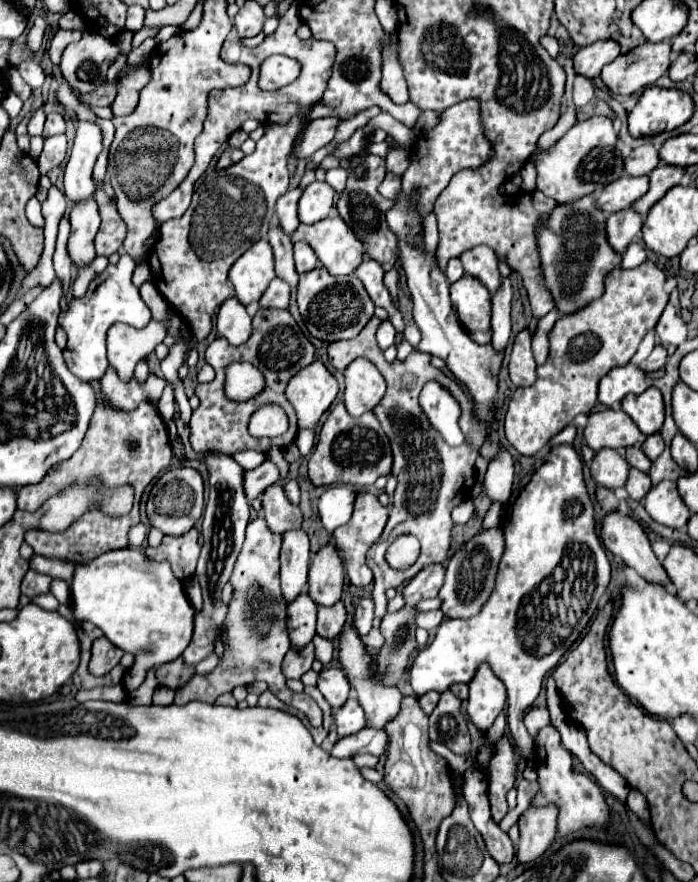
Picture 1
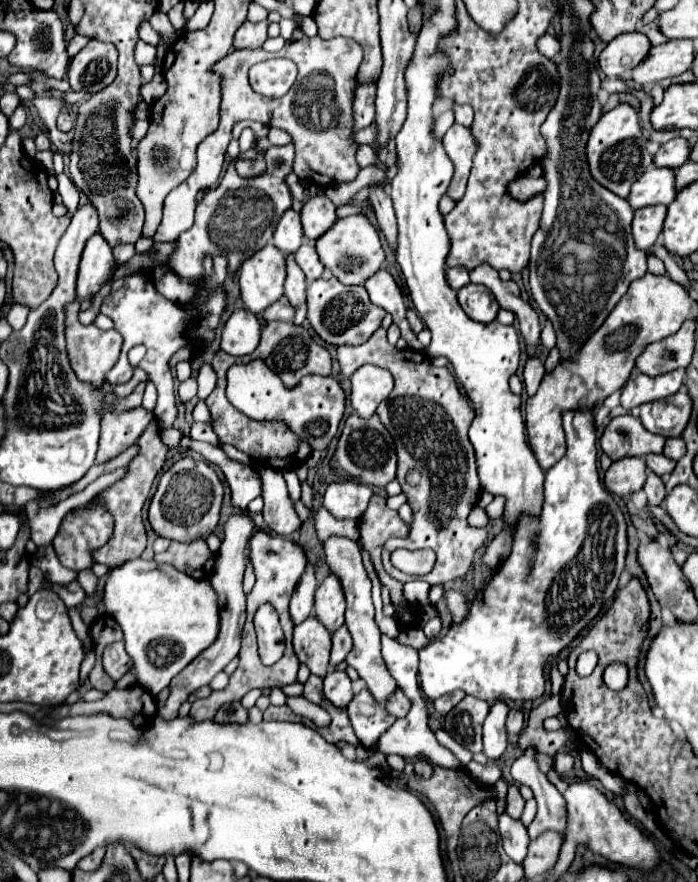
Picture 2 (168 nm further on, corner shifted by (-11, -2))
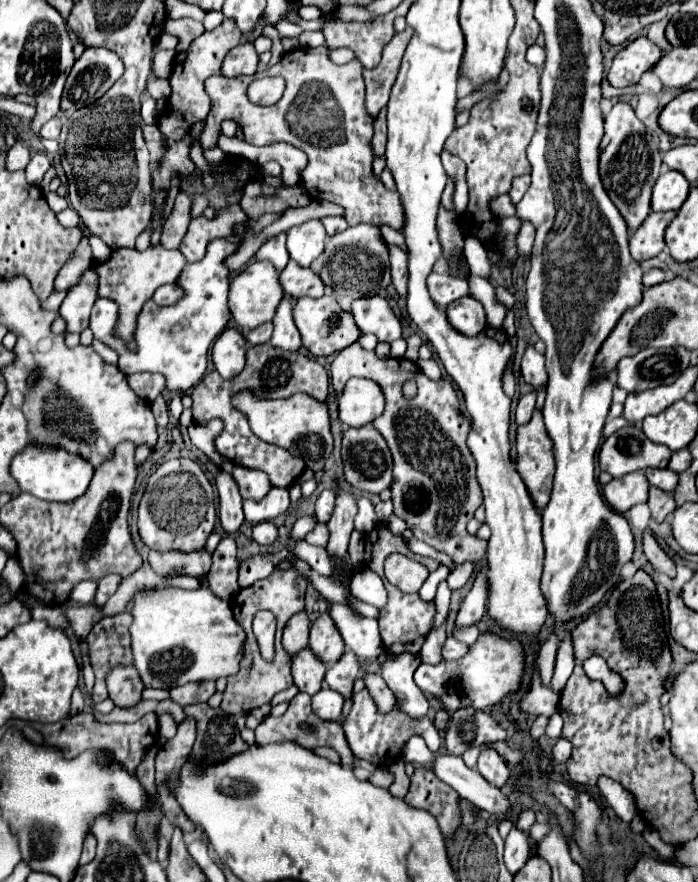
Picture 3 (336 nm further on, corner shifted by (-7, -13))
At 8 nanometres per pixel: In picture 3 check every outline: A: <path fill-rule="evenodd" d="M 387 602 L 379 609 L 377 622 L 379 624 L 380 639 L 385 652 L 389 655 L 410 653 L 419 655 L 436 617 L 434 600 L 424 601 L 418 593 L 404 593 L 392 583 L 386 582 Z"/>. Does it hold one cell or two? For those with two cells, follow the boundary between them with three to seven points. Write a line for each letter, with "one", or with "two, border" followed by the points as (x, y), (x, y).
A: one

